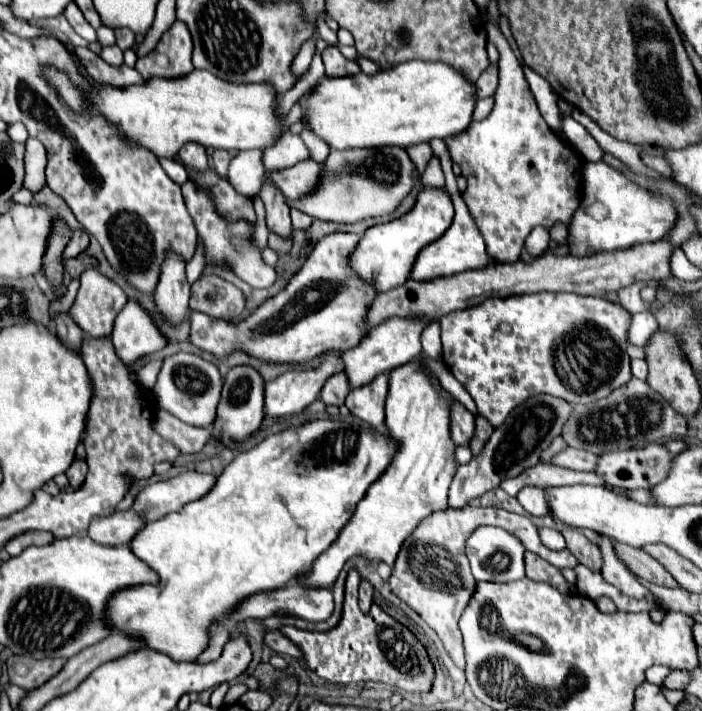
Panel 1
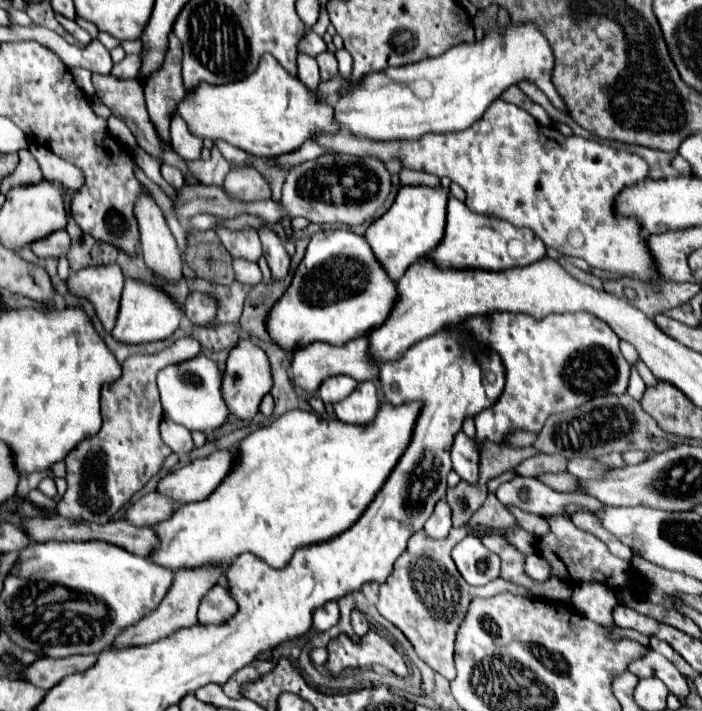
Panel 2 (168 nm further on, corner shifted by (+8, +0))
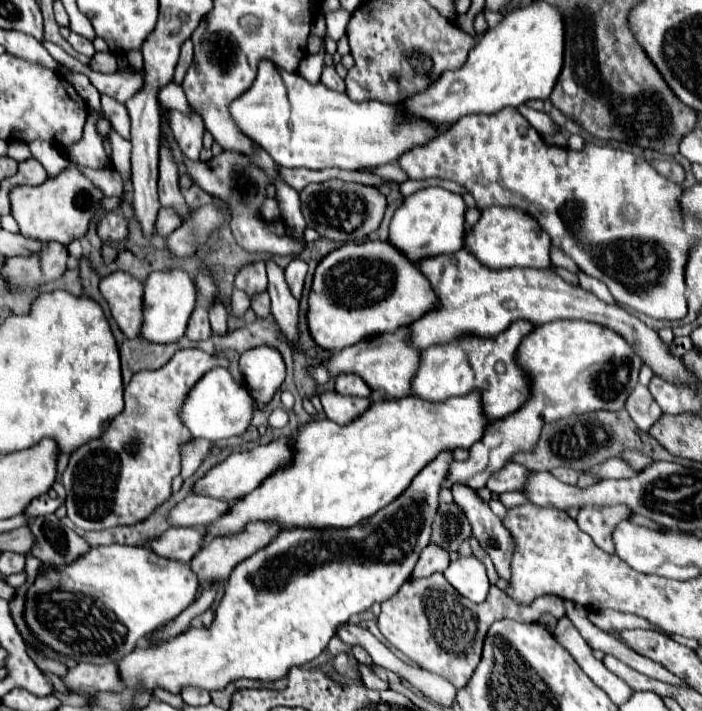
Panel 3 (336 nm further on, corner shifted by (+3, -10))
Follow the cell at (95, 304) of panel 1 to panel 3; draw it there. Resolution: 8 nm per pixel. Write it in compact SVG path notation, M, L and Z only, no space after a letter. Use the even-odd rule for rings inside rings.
M111 272L99 282L99 292L111 308L111 316L127 338L137 338L141 326L143 282L127 272Z

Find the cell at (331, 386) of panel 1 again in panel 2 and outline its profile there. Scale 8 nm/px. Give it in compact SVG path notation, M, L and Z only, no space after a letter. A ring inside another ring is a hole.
M332 376L330 380L324 380L324 384L320 384L318 396L326 404L334 404L336 400L346 398L356 386L358 386L358 382L352 380L350 376Z

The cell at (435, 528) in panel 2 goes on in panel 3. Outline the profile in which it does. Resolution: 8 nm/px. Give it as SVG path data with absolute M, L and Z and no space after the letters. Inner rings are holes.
M429 544L421 556L419 562L411 574L411 578L421 578L421 576L429 576L433 572L443 572L449 566L449 550L441 550L441 546L433 546Z

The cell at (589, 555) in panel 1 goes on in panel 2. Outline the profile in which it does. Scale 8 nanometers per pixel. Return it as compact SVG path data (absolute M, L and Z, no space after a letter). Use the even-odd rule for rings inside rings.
M506 506L506 508L516 518L518 526L524 528L526 532L532 532L536 538L540 538L540 536L544 536L544 532L548 532L548 524L544 522L542 516L532 514L532 512L524 512L518 506Z

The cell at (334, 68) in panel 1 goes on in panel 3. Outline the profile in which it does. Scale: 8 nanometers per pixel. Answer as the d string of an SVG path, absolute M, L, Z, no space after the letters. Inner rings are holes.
M325 66L323 68L323 76L321 76L321 82L331 88L331 90L337 90L337 92L345 92L345 82L343 78L339 78L335 66Z

